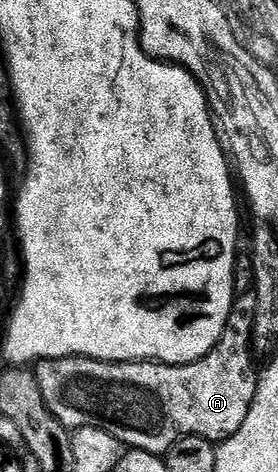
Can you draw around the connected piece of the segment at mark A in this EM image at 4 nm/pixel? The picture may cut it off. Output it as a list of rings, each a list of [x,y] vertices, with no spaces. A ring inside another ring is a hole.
[[[241,292],[232,302],[232,314],[228,316],[228,326],[224,328],[220,341],[201,361],[191,361],[189,365],[162,365],[158,361],[96,361],[92,357],[36,361],[34,372],[38,391],[42,391],[42,399],[46,399],[50,411],[65,429],[75,431],[82,427],[98,427],[110,431],[110,435],[128,449],[164,455],[183,437],[201,437],[213,443],[223,443],[235,435],[242,423],[246,423],[246,415],[254,403],[258,384],[257,358],[252,347],[255,310],[255,292]]]

